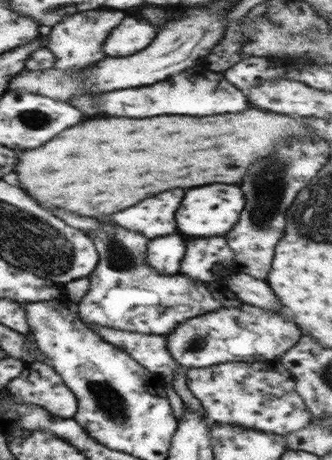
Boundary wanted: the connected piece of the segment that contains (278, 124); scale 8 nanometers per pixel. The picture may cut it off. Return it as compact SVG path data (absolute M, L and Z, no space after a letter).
M248 108L240 114L230 116L154 116L154 120L130 120L130 118L96 118L66 128L48 144L42 144L36 150L24 150L18 154L16 176L22 188L32 196L40 206L60 208L80 216L100 218L104 214L126 210L140 200L164 192L166 188L194 188L214 182L240 182L246 168L258 158L270 156L274 142L286 136L308 136L316 138L306 130L304 122L298 122L290 116L262 112Z

